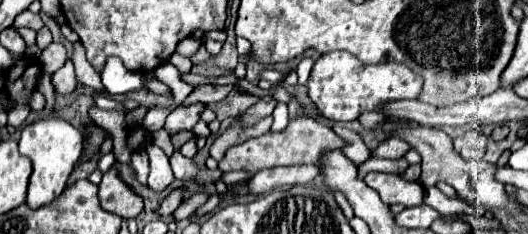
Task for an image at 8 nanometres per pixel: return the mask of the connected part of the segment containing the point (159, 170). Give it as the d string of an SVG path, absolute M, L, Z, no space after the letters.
M155 144L147 146L147 154L149 154L149 166L151 166L149 188L153 192L163 192L173 182L173 172L171 172L171 166L169 166L169 158Z

